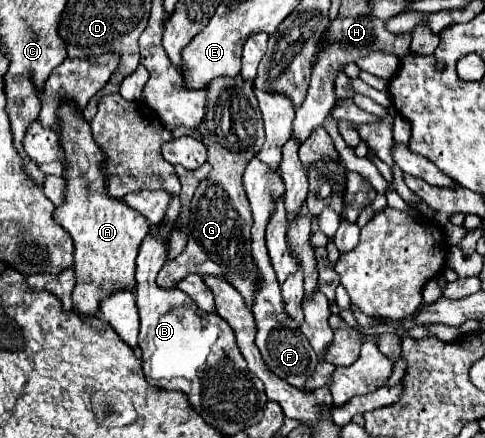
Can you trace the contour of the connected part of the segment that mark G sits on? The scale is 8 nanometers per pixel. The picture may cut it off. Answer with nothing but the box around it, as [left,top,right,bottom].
[160,74,264,308]

